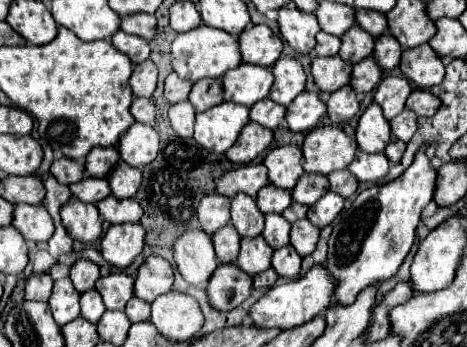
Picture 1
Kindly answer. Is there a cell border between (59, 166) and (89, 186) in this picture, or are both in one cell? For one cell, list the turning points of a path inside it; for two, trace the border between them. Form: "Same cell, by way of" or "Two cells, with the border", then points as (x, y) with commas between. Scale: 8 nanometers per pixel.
Two cells, with the border (69, 186), (72, 185), (72, 183), (78, 183), (78, 181), (81, 181), (86, 175)

